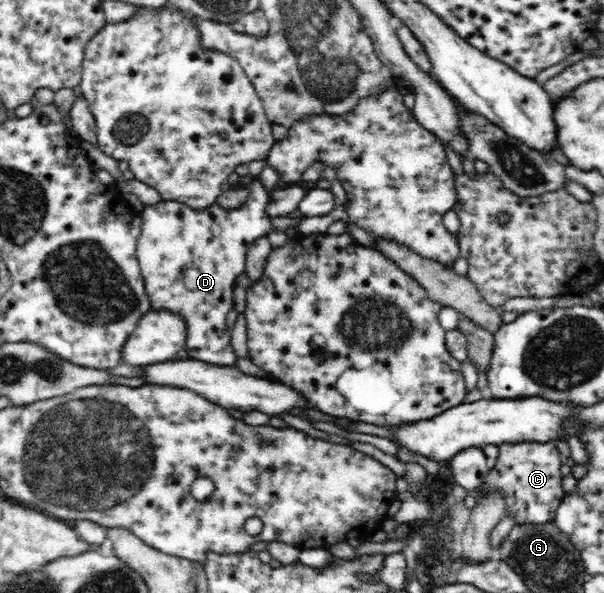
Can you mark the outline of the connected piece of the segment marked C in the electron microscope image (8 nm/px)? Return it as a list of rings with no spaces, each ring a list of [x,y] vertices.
[[[554,441],[501,444],[496,464],[490,469],[479,492],[499,490],[505,500],[505,514],[512,514],[516,525],[553,523],[565,494],[560,471],[564,462]]]

